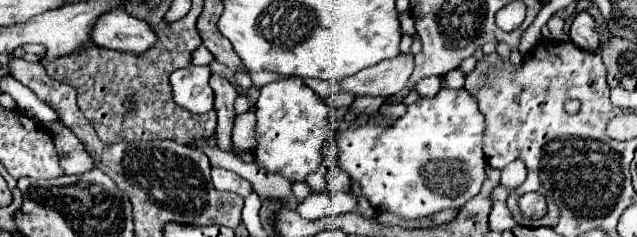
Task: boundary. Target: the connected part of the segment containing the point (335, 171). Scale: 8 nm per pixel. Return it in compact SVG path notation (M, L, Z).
M338 166L328 170L328 188L330 190L342 190L342 192L350 192L350 178L346 172L342 172Z

